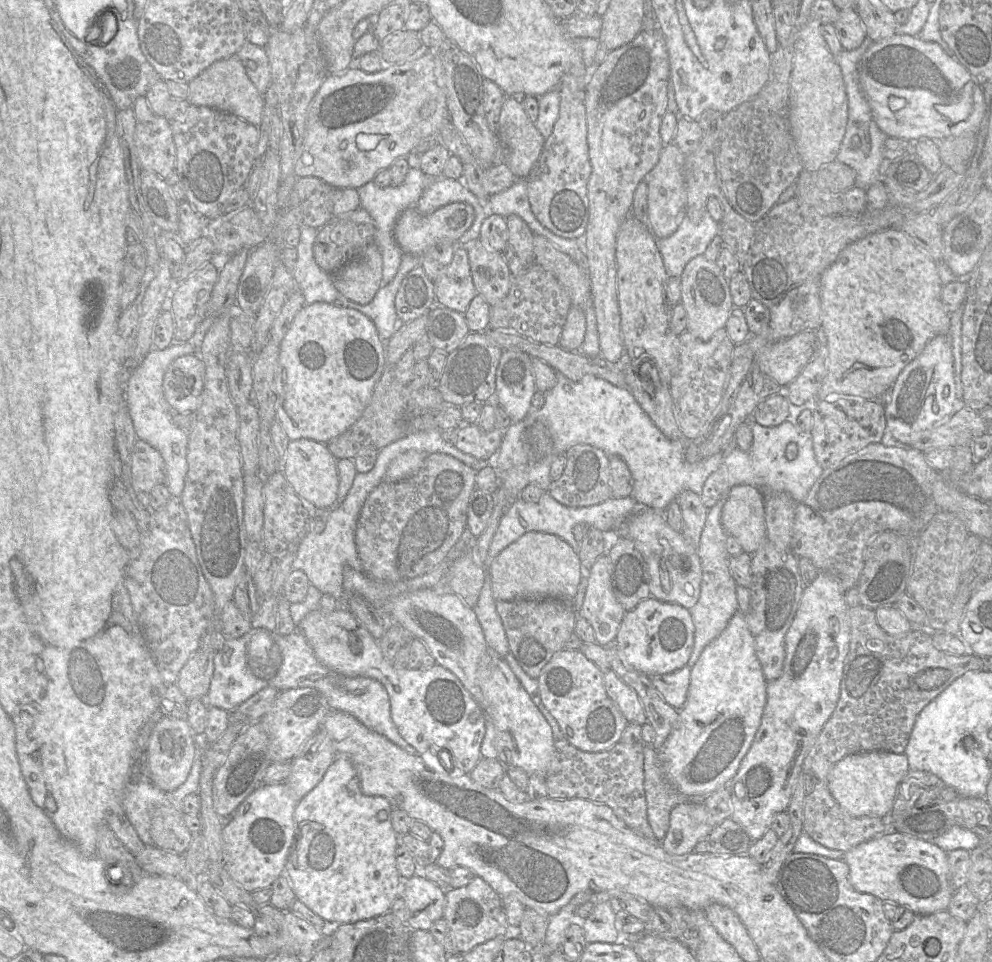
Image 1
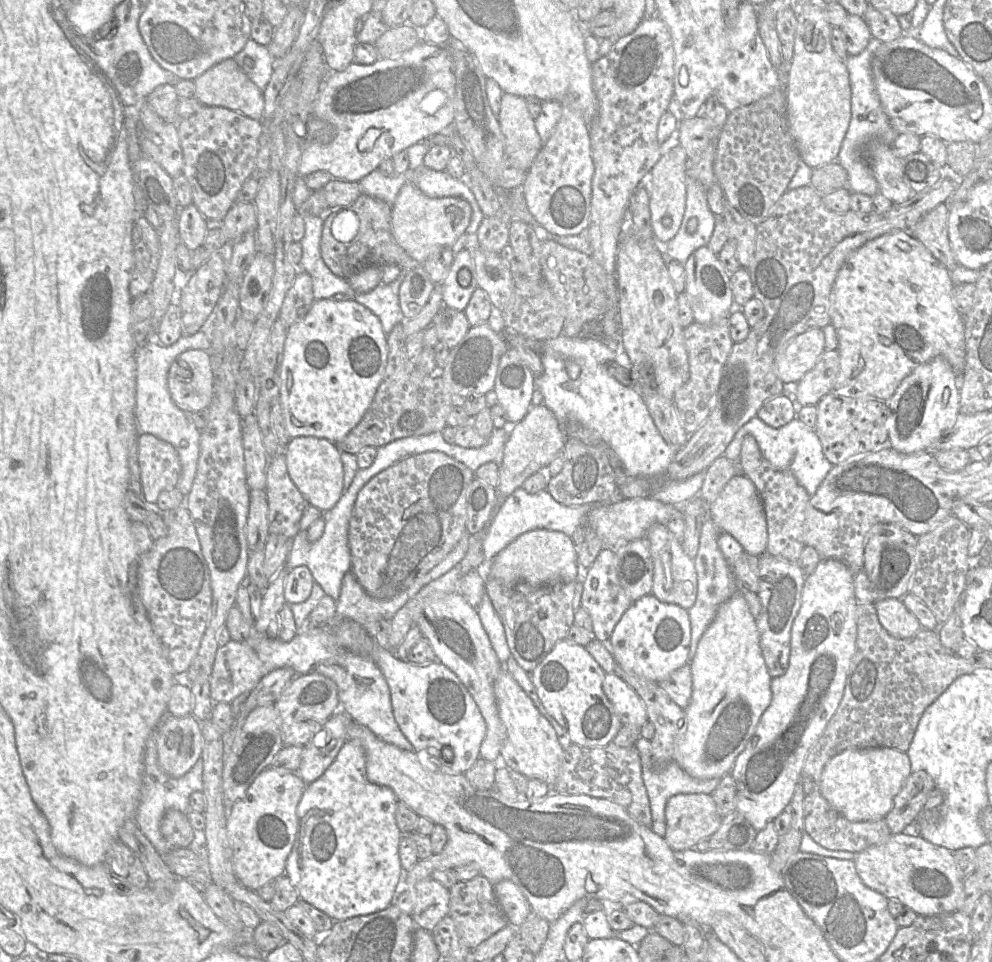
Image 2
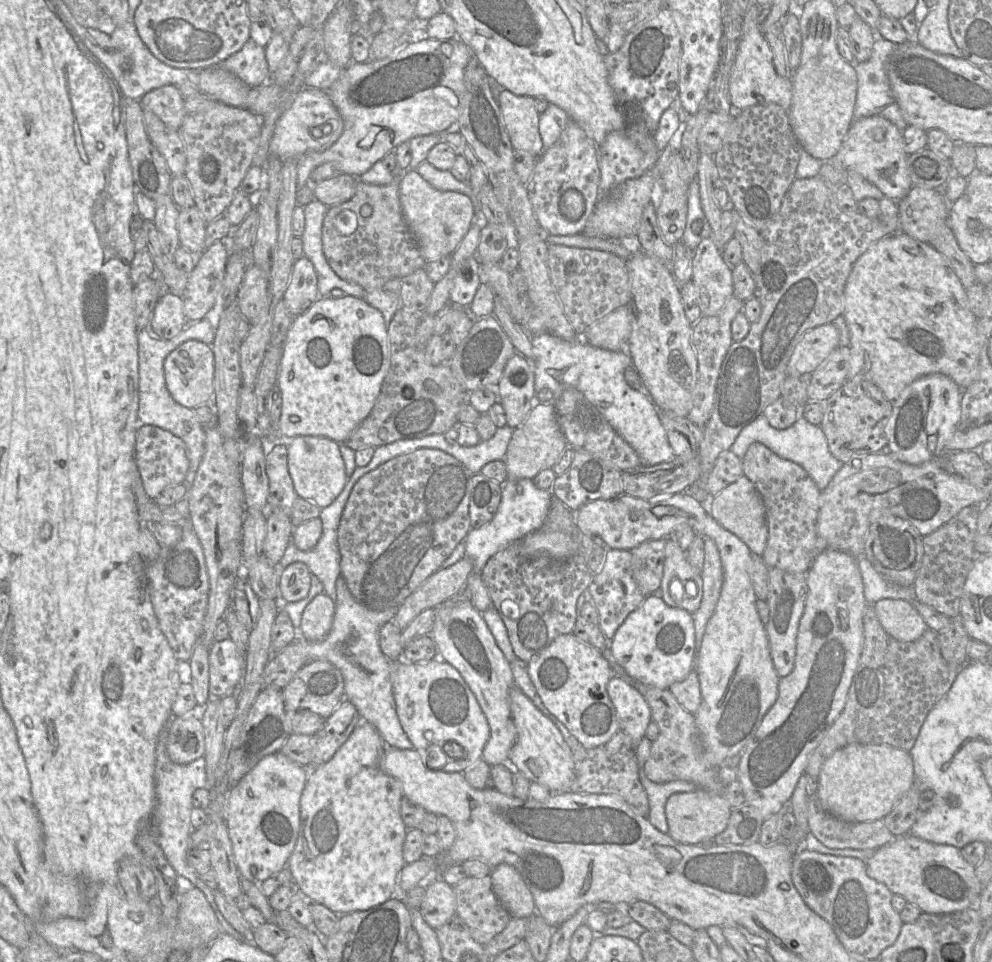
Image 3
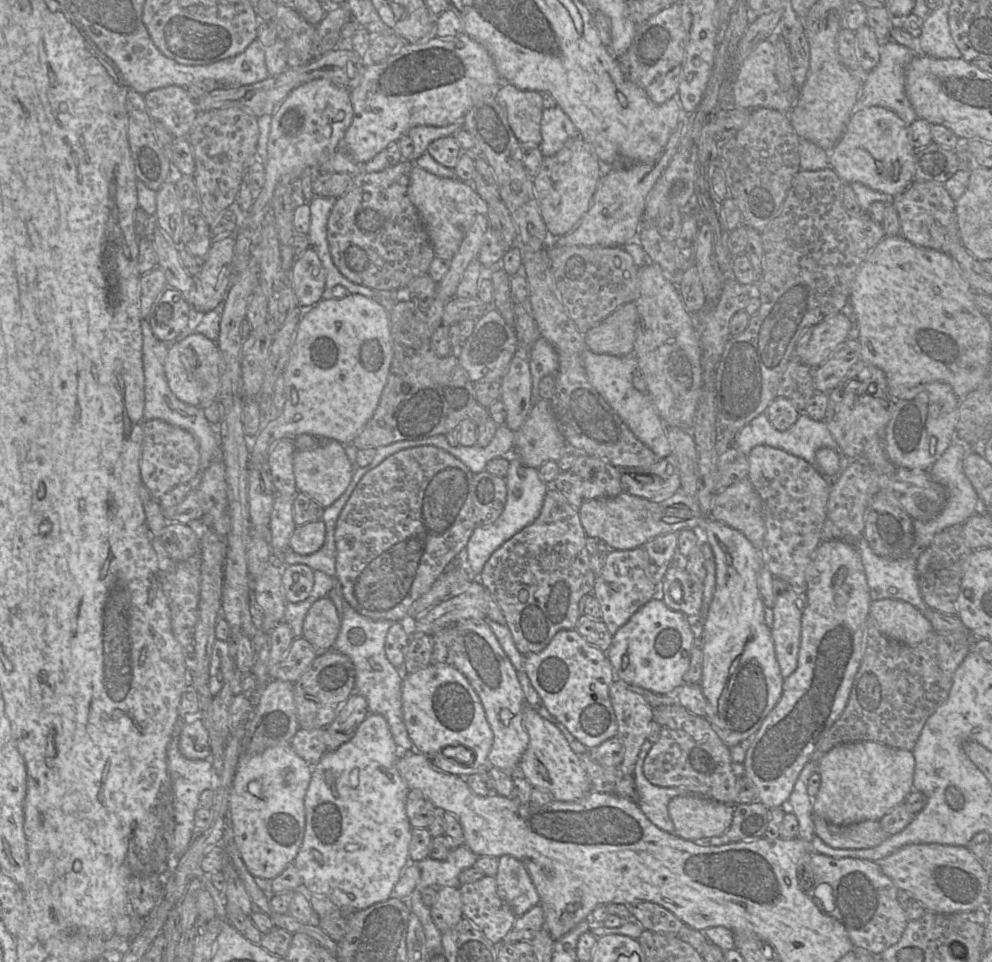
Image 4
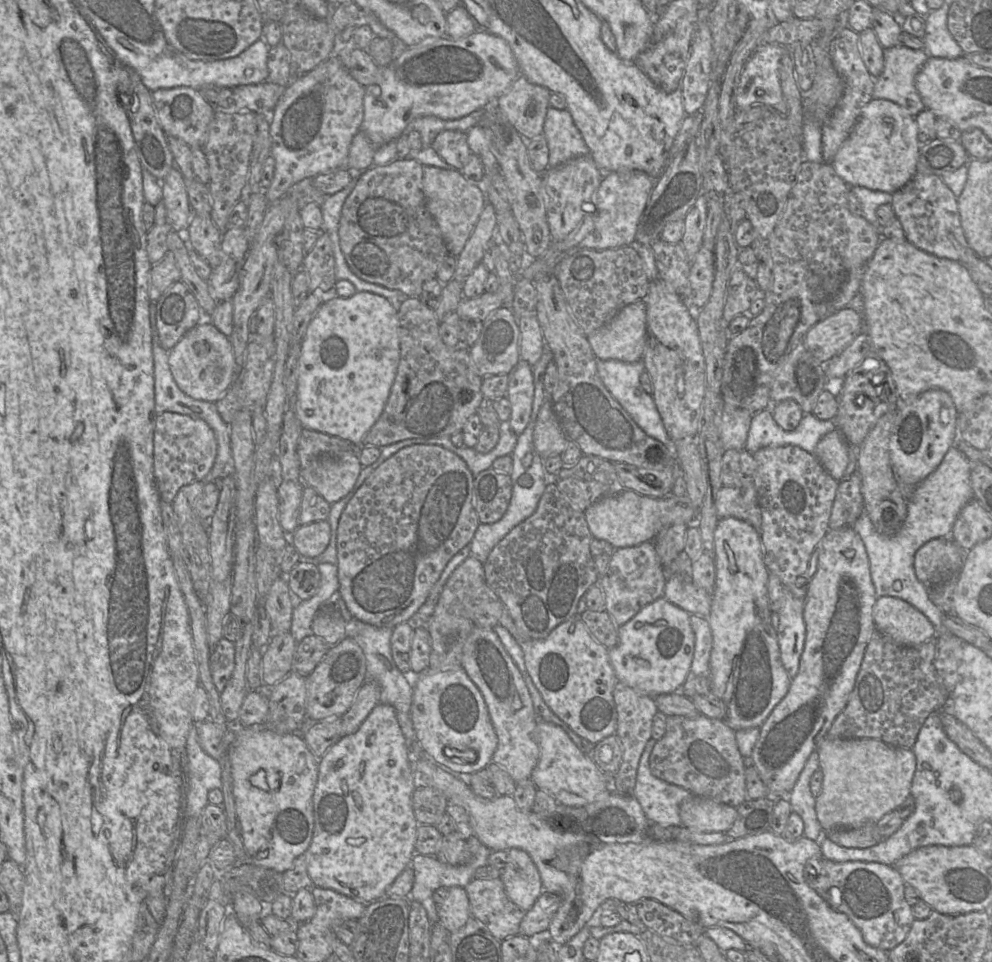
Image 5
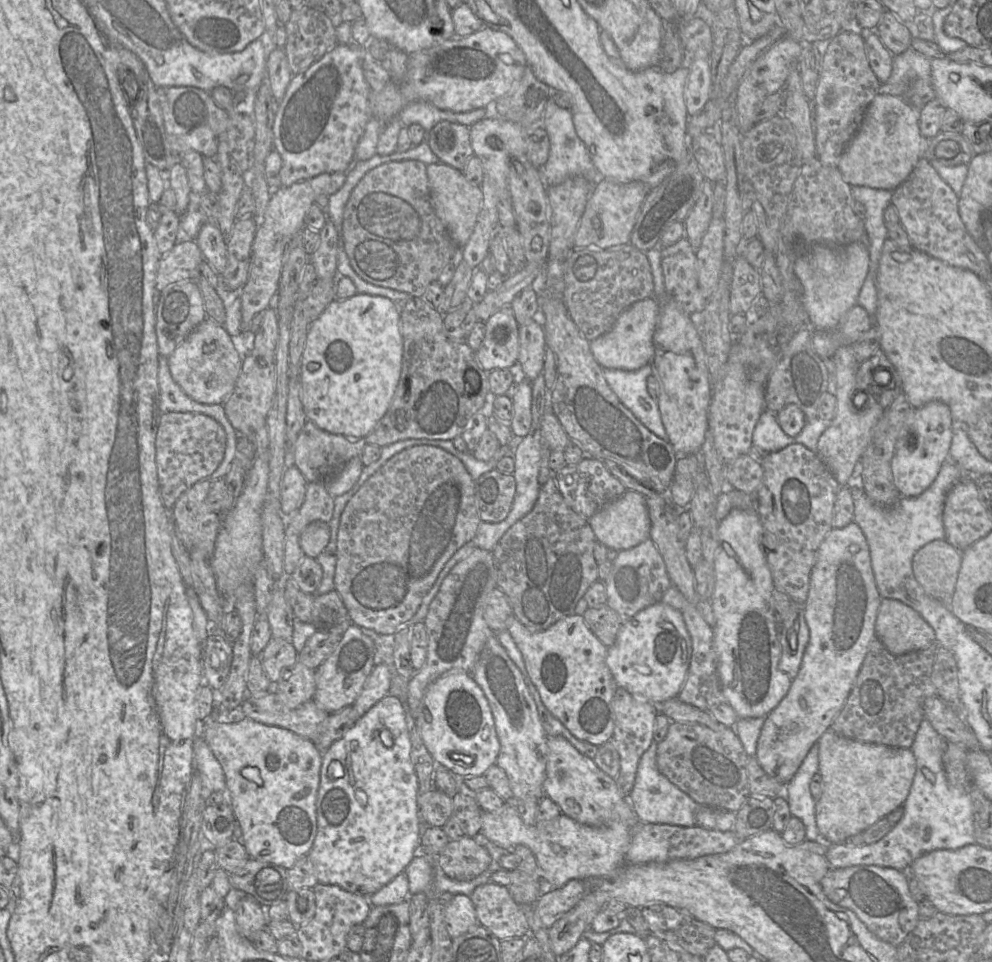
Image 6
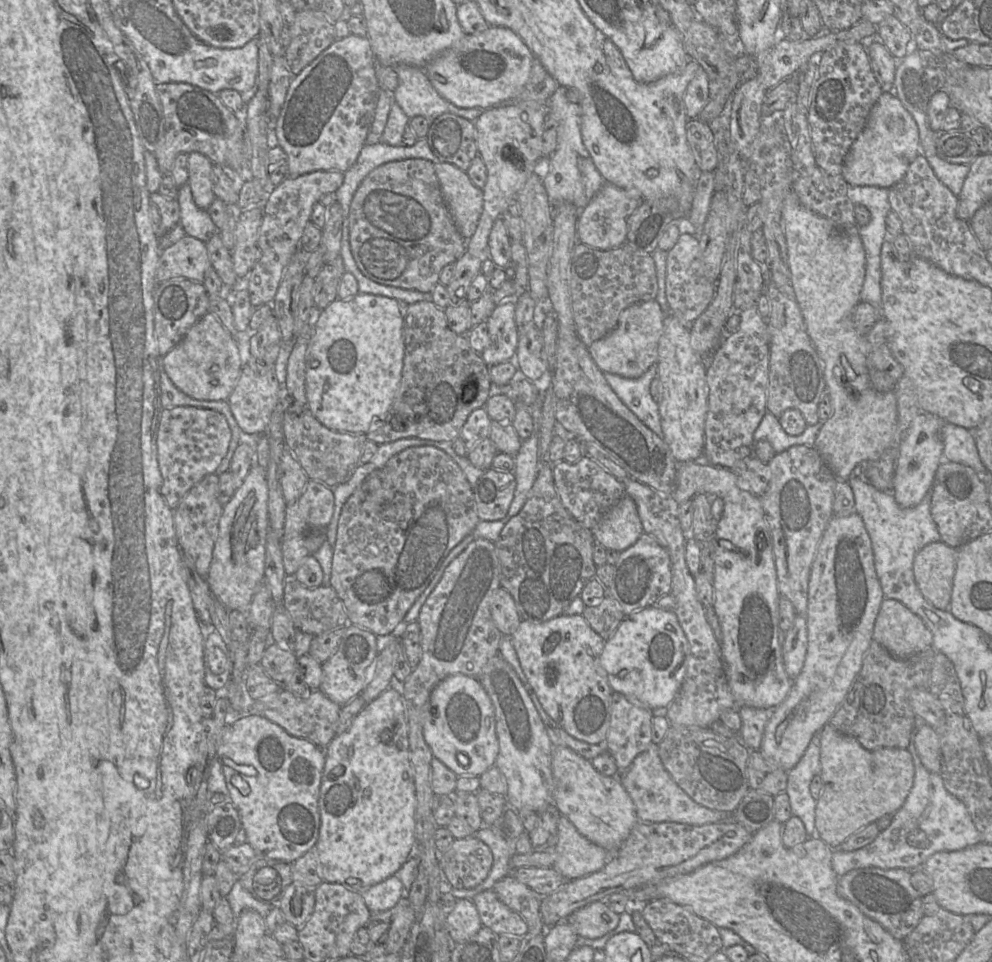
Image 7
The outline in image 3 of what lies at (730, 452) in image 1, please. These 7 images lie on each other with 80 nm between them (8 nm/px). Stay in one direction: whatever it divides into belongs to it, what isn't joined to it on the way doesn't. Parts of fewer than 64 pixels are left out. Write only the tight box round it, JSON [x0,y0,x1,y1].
[730,415,844,491]

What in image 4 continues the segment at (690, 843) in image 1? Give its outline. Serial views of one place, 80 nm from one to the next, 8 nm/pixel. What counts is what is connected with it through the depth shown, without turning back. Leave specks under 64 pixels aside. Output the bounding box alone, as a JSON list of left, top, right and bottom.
[668,793,734,842]

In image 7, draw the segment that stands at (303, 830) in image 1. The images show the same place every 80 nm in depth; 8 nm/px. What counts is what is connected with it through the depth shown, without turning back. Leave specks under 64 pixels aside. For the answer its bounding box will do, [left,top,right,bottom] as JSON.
[315,687,416,893]

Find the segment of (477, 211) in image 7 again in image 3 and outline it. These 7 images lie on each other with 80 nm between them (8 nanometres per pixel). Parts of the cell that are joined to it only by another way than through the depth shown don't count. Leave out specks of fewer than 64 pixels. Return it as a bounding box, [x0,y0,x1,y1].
[399,169,474,261]

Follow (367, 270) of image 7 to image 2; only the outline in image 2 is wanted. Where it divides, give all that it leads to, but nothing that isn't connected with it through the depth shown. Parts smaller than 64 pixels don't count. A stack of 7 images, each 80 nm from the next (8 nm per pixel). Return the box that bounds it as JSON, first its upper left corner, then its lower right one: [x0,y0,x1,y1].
[320,193,419,279]

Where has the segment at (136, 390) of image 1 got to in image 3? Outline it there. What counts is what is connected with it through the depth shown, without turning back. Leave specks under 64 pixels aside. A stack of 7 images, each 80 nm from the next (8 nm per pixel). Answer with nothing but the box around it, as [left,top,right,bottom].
[138,318,216,489]

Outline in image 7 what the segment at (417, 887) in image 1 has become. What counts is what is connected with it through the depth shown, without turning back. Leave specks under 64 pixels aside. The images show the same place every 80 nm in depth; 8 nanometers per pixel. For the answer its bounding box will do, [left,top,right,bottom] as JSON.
[446,899,483,943]

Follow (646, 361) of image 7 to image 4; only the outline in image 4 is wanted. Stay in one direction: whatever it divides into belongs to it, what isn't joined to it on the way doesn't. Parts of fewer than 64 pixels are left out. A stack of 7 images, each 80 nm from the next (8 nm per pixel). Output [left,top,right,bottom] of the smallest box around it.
[584,302,637,354]

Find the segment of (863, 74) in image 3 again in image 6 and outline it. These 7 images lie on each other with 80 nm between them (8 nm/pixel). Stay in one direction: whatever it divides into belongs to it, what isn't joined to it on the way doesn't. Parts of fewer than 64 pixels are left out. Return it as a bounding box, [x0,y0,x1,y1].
[879,46,936,110]

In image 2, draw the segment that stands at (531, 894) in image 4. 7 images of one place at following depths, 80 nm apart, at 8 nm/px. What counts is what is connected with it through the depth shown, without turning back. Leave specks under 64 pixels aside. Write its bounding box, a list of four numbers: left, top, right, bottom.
[493,880,532,929]

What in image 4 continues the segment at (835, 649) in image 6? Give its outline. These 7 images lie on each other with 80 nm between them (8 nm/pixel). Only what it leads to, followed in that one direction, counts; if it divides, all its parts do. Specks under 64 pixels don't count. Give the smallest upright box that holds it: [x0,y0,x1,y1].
[743,541,872,808]

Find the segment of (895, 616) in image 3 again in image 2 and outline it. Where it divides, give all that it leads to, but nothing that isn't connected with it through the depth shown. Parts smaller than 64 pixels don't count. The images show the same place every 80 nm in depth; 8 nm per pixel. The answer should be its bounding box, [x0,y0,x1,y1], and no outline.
[874,598,921,638]

